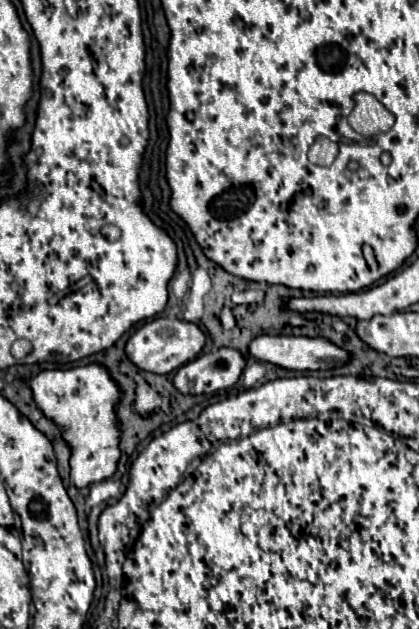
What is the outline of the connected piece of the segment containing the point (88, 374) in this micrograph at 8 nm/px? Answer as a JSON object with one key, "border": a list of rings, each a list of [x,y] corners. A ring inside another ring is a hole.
{"border":[[[92,362],[68,370],[40,370],[28,378],[28,386],[36,406],[62,430],[62,438],[70,448],[71,484],[80,489],[110,478],[120,460],[122,430],[114,408],[122,398],[122,390],[108,368]]]}

